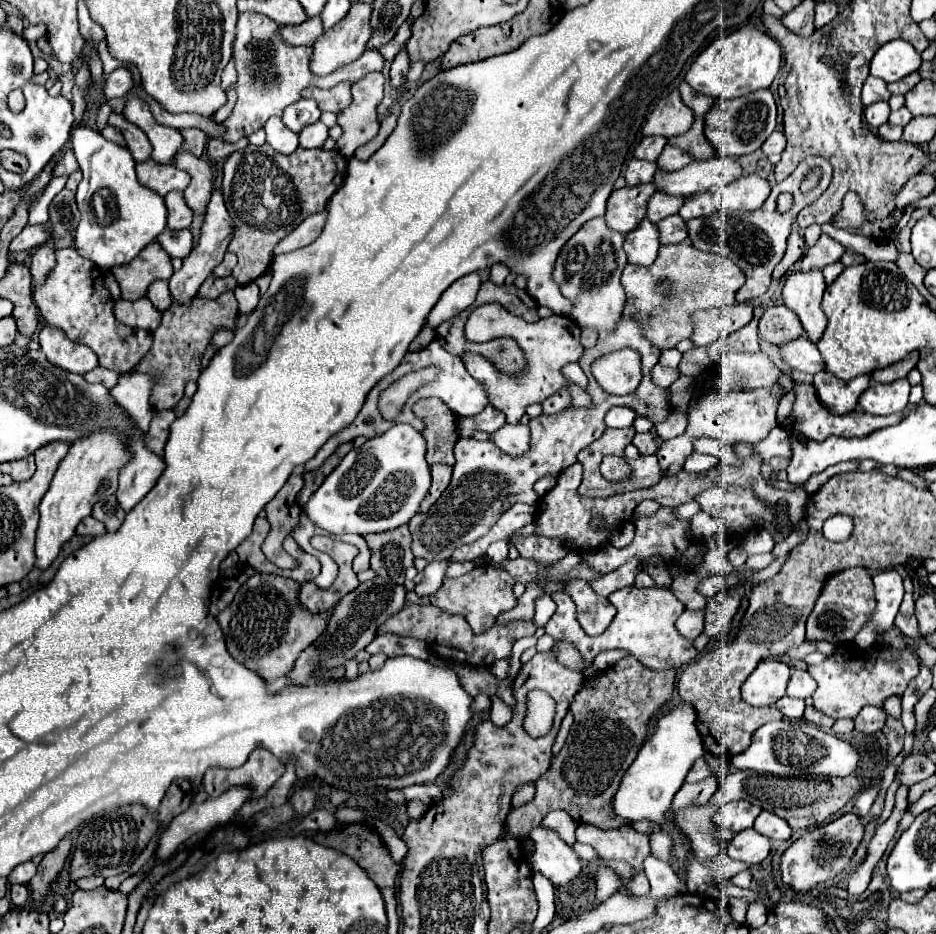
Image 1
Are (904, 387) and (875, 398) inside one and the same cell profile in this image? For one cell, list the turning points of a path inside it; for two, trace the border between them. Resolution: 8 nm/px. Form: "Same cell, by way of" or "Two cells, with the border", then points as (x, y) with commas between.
Same cell, by way of (894, 399)

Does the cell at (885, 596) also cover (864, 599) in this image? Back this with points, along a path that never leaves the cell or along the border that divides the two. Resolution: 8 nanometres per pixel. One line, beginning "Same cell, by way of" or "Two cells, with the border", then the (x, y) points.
Two cells, with the border (853, 641), (860, 628), (863, 628), (864, 624), (869, 621), (875, 610), (873, 574)

